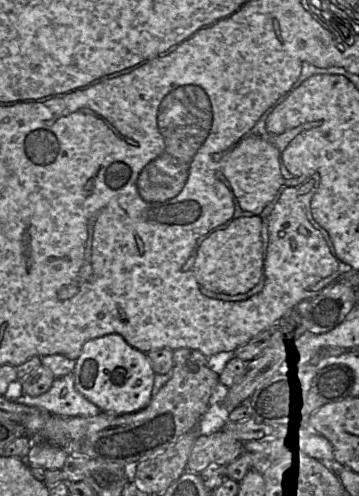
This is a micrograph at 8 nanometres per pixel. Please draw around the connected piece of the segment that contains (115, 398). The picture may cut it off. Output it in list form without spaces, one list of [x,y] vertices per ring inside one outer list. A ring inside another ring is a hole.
[[[117,333],[91,339],[84,343],[73,371],[76,390],[95,404],[102,412],[113,415],[134,413],[147,407],[152,399],[155,372],[147,355],[132,346]]]

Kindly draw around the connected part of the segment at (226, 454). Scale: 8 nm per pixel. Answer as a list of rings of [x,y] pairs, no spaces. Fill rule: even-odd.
[[[220,431],[195,440],[188,457],[186,472],[200,474],[210,465],[227,466],[243,453],[243,444]]]

